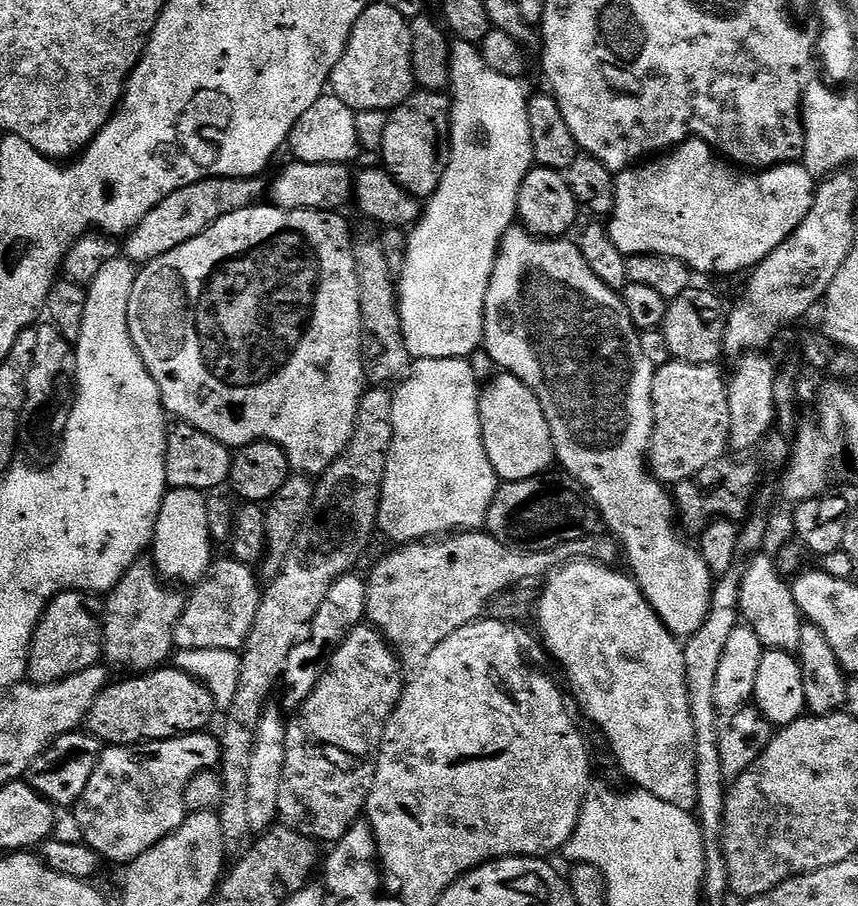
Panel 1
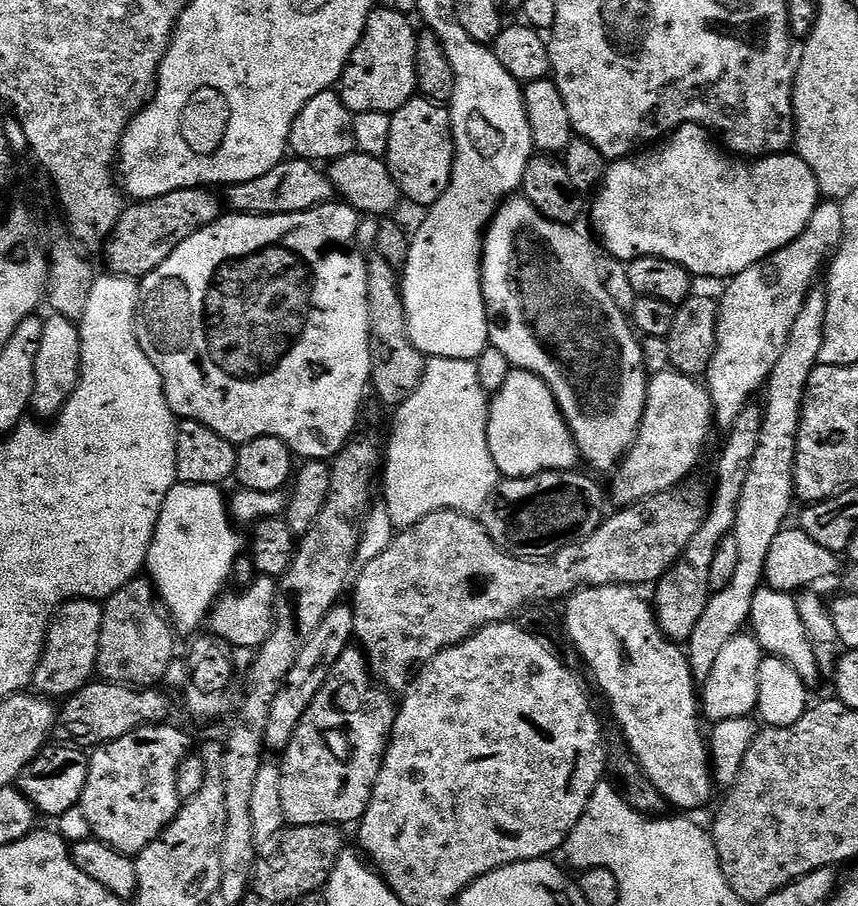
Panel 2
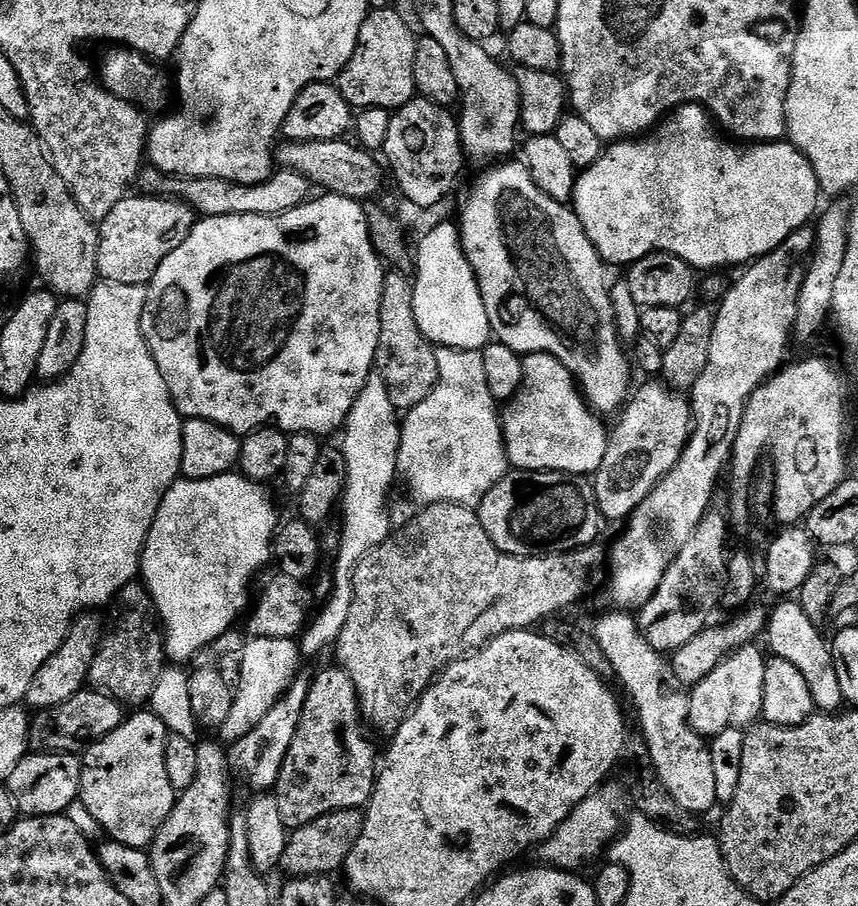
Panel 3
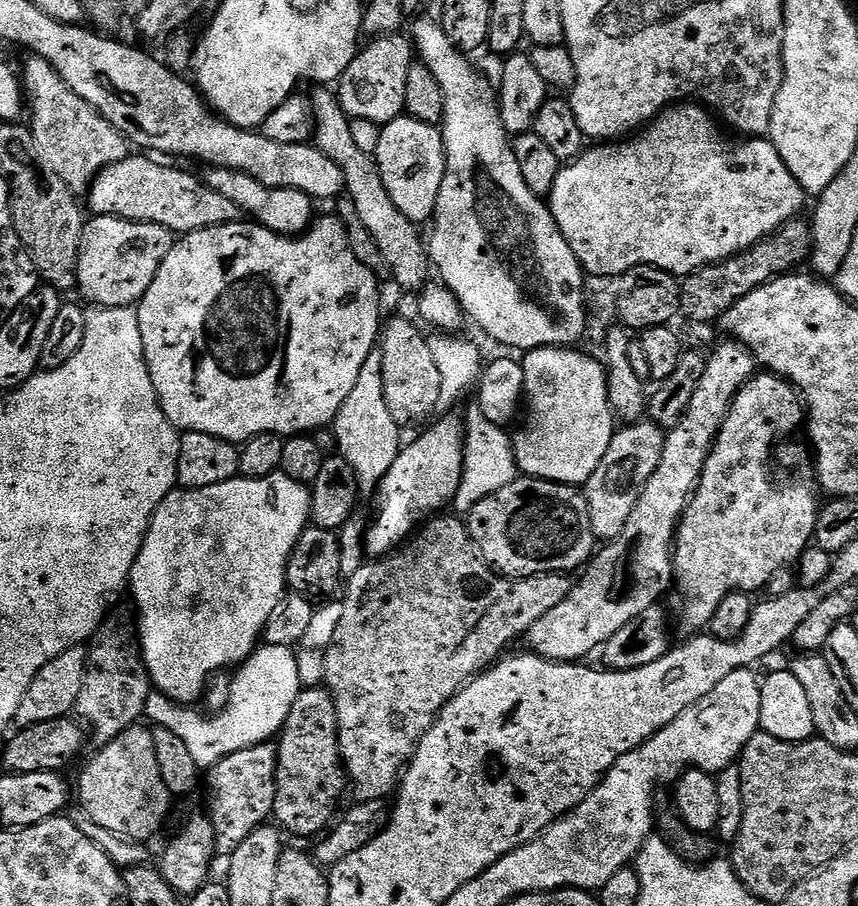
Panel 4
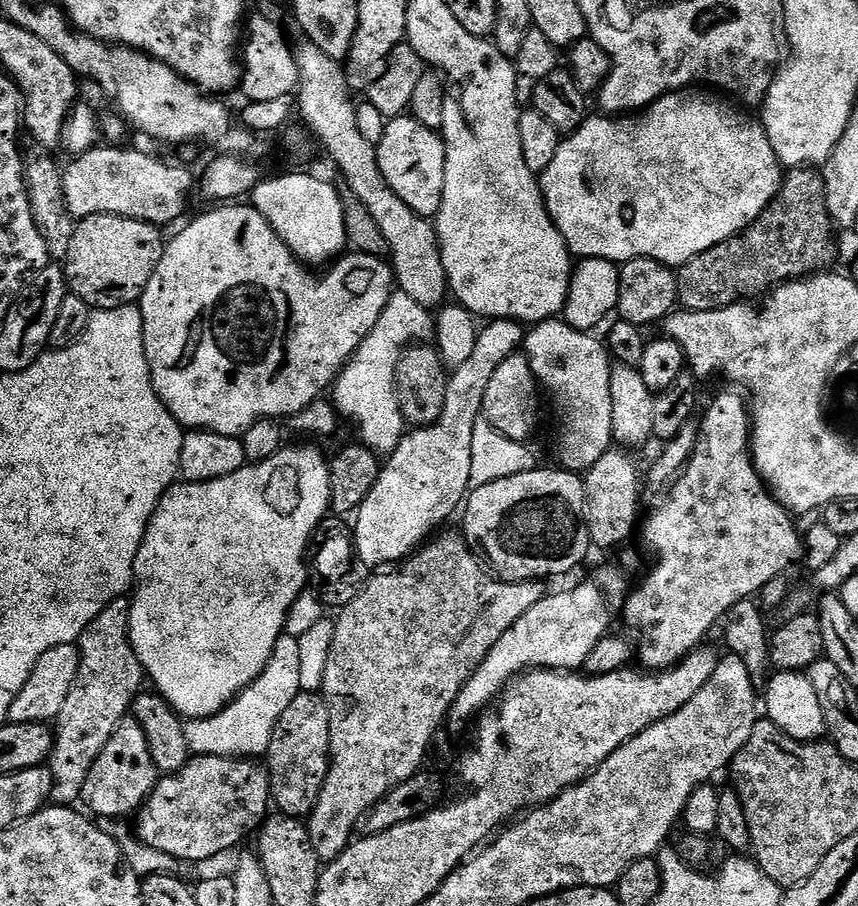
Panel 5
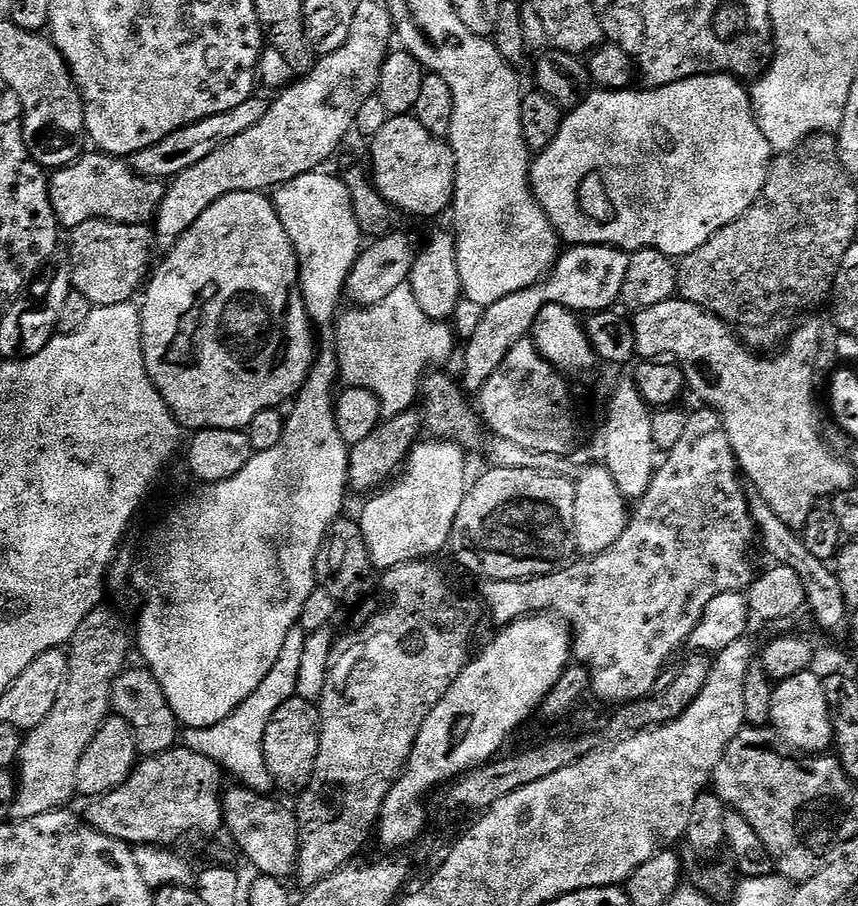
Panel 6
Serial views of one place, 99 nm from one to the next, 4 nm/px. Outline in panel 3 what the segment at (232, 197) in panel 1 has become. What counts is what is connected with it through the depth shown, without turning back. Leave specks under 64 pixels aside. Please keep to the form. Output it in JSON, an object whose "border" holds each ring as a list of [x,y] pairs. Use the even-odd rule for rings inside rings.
{"border":[[[129,194],[106,218],[99,221],[98,276],[101,281],[126,286],[149,285],[162,262],[190,234],[198,219],[192,207],[182,200],[160,194]]]}

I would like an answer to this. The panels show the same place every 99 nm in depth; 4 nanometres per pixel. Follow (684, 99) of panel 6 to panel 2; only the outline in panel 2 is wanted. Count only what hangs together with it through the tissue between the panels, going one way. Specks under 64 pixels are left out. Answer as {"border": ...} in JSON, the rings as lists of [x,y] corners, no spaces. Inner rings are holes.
{"border":[[[683,124],[682,127],[676,129],[663,142],[657,143],[653,147],[656,148],[653,152],[644,150],[631,158],[609,163],[608,170],[604,174],[604,183],[600,185],[594,196],[596,205],[592,208],[592,220],[596,223],[596,232],[600,235],[600,240],[604,243],[604,248],[608,251],[607,255],[611,259],[631,262],[638,259],[639,256],[661,256],[663,260],[678,262],[696,278],[700,278],[700,276],[724,276],[723,278],[731,278],[742,274],[742,270],[762,262],[767,256],[772,256],[780,248],[784,248],[790,242],[794,242],[794,238],[798,238],[807,230],[810,218],[814,214],[816,205],[821,203],[822,197],[818,182],[814,178],[810,166],[806,166],[804,160],[801,160],[795,154],[781,154],[779,156],[752,158],[747,162],[741,162],[739,159],[729,155],[717,141],[716,145],[711,138],[713,139],[709,129],[702,127],[702,125]]]}

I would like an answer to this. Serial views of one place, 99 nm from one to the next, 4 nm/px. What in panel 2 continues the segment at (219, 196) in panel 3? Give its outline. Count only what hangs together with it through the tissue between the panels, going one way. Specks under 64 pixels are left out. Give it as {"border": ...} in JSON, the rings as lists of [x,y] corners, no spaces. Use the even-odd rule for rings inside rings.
{"border":[[[286,158],[281,164],[274,166],[274,170],[270,170],[270,174],[262,174],[262,178],[254,178],[250,182],[231,185],[231,187],[227,189],[227,192],[227,207],[229,204],[229,206],[232,207],[229,209],[231,209],[233,213],[242,216],[281,216],[282,214],[298,214],[306,210],[320,208],[323,204],[331,204],[334,200],[332,180],[329,178],[327,171],[325,171],[323,167],[317,166],[311,160],[299,158]]]}

